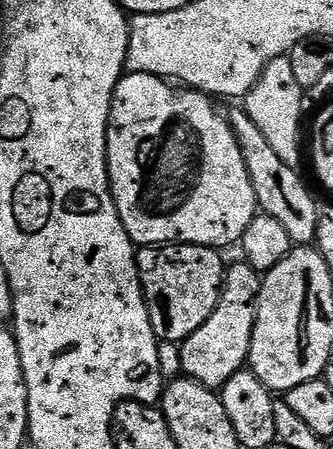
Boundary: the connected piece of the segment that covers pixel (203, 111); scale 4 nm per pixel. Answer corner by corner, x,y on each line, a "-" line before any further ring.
124,73
119,79
115,94
111,97
111,115
107,121
107,178
111,182
111,195
115,201
117,212
123,221
125,232
136,247
165,246
182,244
184,246
210,246
224,248
242,243
245,228
254,220
257,213
257,203
253,184
249,180
249,172
245,168
245,160
241,156
241,148
235,139
235,133
230,121
215,111
215,106
208,95
190,88
180,88
170,81
159,78
156,74

